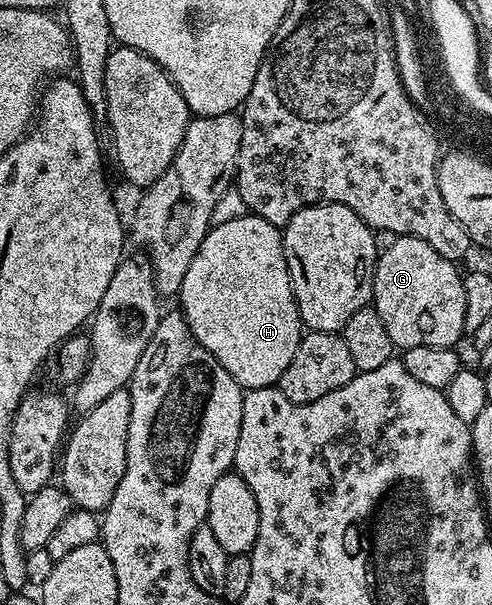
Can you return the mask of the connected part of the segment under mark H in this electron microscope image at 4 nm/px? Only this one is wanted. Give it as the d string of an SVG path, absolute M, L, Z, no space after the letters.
M242 215L224 224L216 223L207 233L197 254L193 254L193 262L189 262L189 270L185 270L185 282L181 282L177 293L177 308L183 313L193 338L229 370L240 388L269 388L278 385L285 366L297 354L301 335L299 307L291 289L280 225L265 222L260 216Z

